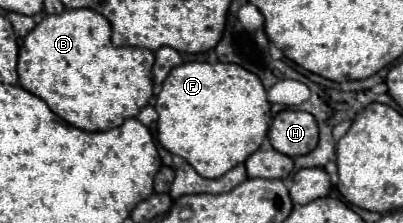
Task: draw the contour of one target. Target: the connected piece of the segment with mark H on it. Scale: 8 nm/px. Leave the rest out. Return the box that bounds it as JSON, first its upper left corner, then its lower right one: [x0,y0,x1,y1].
[268,109,318,155]

